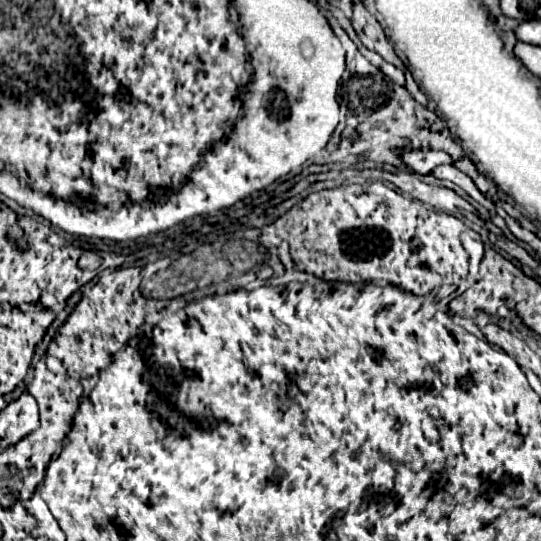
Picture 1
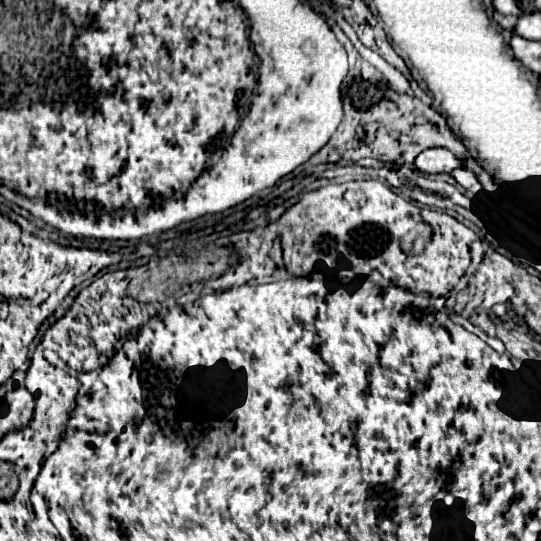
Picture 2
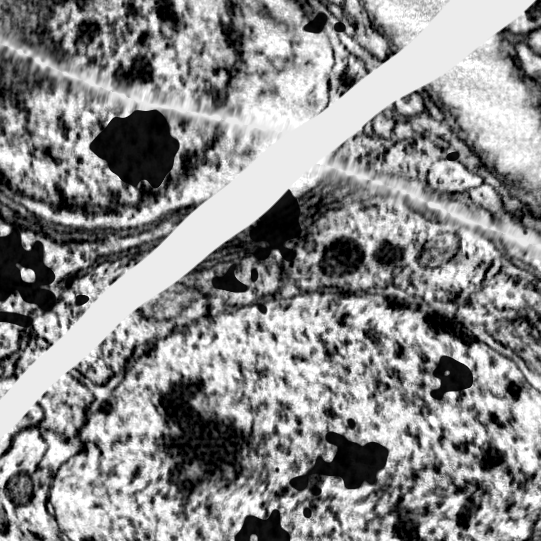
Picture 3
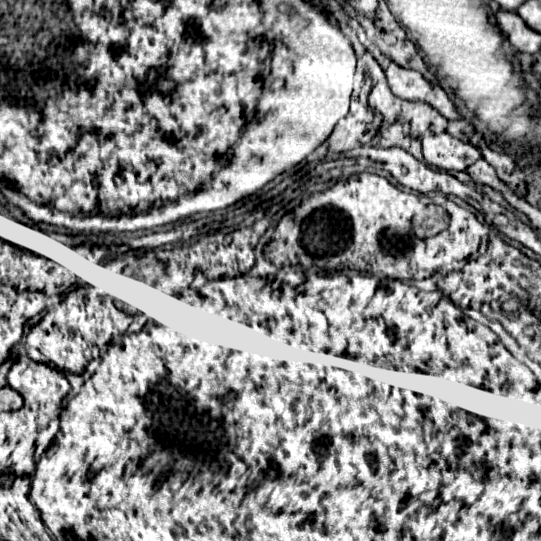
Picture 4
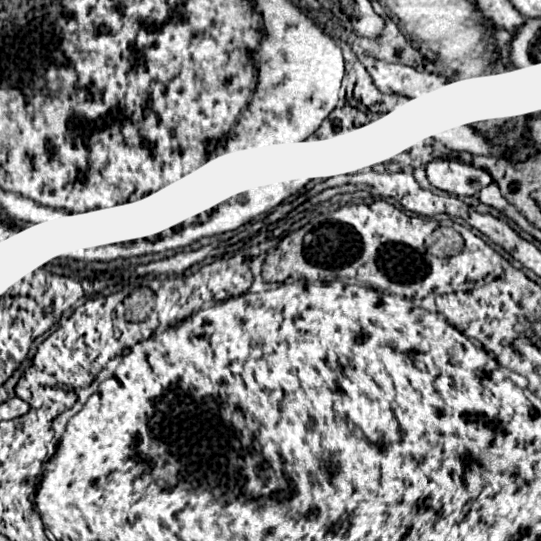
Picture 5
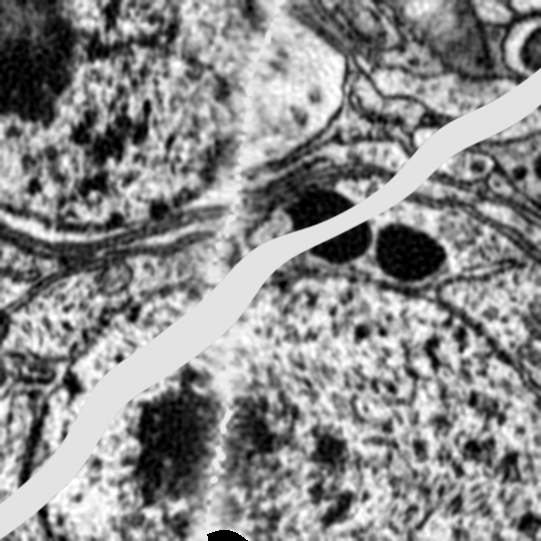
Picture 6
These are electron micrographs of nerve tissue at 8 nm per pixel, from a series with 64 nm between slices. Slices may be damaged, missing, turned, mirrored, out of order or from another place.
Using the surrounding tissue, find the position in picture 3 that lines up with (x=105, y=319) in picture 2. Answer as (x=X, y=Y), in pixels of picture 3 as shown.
(x=123, y=334)

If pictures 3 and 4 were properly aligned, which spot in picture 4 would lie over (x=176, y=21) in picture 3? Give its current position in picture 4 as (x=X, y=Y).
(x=204, y=40)

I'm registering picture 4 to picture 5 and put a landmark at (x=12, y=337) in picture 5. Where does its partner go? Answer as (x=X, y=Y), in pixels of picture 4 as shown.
(x=0, y=317)

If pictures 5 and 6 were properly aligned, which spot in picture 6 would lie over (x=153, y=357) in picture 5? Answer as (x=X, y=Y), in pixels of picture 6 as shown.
(x=132, y=330)

